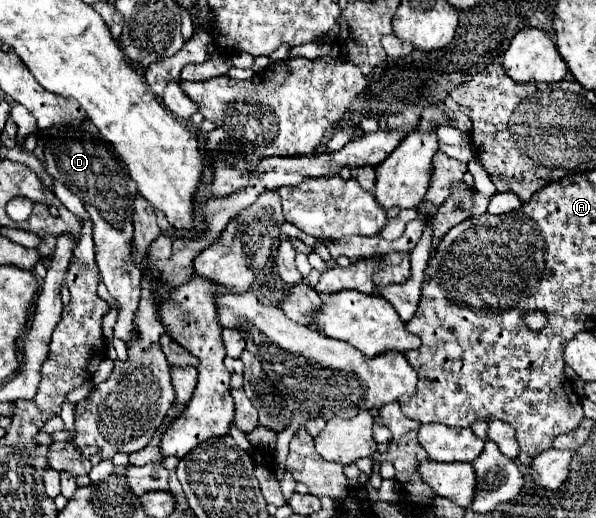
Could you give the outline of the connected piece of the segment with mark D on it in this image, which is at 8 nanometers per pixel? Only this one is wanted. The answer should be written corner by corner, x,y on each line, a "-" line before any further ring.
92,122
84,124
60,124
42,132
44,138
44,170
64,182
82,200
86,212
94,222
94,242
96,242
96,264
102,274
110,296
118,304
118,322
114,324
114,338
132,344
140,336
134,328
134,318
140,300
140,278
142,272
130,262
132,244
132,202
138,194
136,184
130,180
126,164
114,152
114,148
100,136

